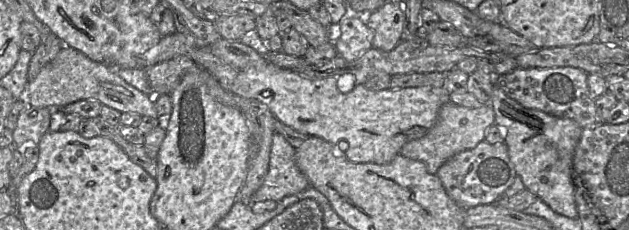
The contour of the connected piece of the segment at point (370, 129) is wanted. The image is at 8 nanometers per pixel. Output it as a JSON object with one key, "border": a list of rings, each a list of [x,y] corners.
{"border":[[[268,61],[266,64],[253,64],[240,71],[231,85],[231,92],[244,98],[259,100],[277,120],[300,133],[324,139],[343,152],[351,162],[374,164],[389,163],[406,143],[423,137],[435,124],[439,110],[448,102],[449,95],[444,88],[429,86],[370,90],[364,84],[355,85],[353,75],[314,78],[278,67]]]}

